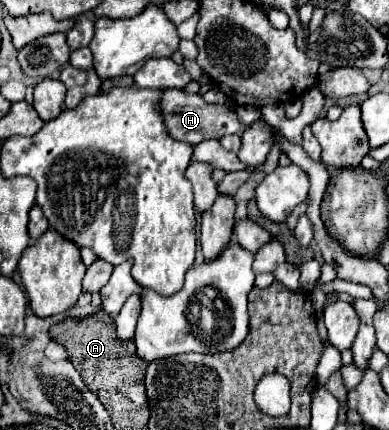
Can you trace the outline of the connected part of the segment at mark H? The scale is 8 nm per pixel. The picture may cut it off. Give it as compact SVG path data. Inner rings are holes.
M164 90L160 98L160 110L164 116L164 124L168 128L168 134L174 140L186 142L186 144L198 144L208 138L222 138L226 134L242 134L246 126L238 122L238 116L234 110L228 110L220 104L206 104L202 96L198 94L184 94L182 90Z

